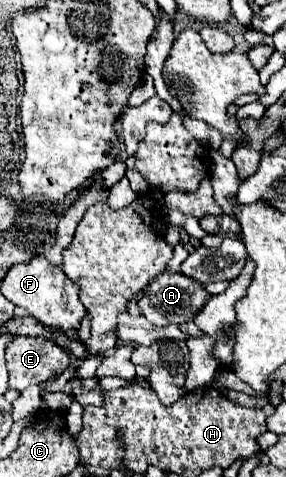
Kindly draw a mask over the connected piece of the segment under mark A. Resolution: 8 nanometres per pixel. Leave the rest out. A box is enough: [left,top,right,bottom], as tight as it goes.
[138,274,212,326]

